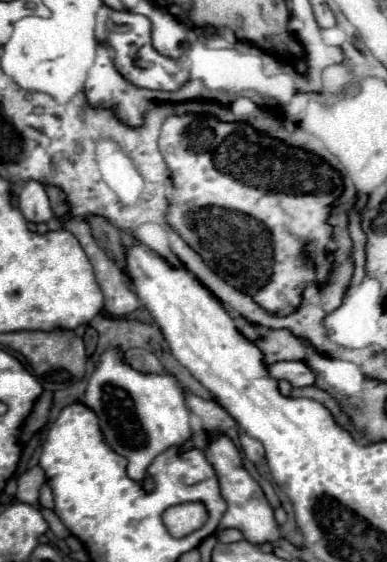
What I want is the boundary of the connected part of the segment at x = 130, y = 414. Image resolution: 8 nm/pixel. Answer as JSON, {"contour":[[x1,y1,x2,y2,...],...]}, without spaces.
{"contour":[[111,347,101,353,95,371,89,377,87,391,85,391,85,403,99,415,103,435,107,443,113,447,113,451,121,453,123,457,129,459,127,473,133,479,143,479,145,469,157,457,157,453,163,453,169,445,183,445,191,437,191,427,189,427,189,409,185,407,185,397,183,391,171,373,141,373,133,369,125,361,125,353,117,347]]}

